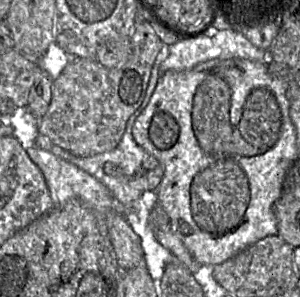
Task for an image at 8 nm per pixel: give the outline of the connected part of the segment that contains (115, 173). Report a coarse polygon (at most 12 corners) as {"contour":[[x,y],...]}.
{"contour":[[156,57],[145,98],[113,150],[80,157],[52,143],[51,153],[96,177],[122,205],[148,189],[148,153],[132,131],[161,76]]}

